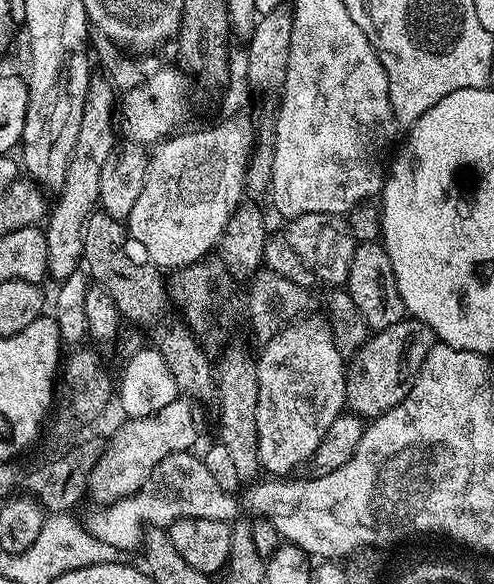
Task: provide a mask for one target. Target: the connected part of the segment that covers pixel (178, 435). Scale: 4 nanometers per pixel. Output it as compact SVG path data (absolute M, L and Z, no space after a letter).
M179 395L168 407L160 407L151 417L131 417L105 442L102 457L90 476L89 500L109 503L127 497L140 488L152 475L156 463L170 453L185 453L195 448L198 441L198 417L194 414L195 402Z

